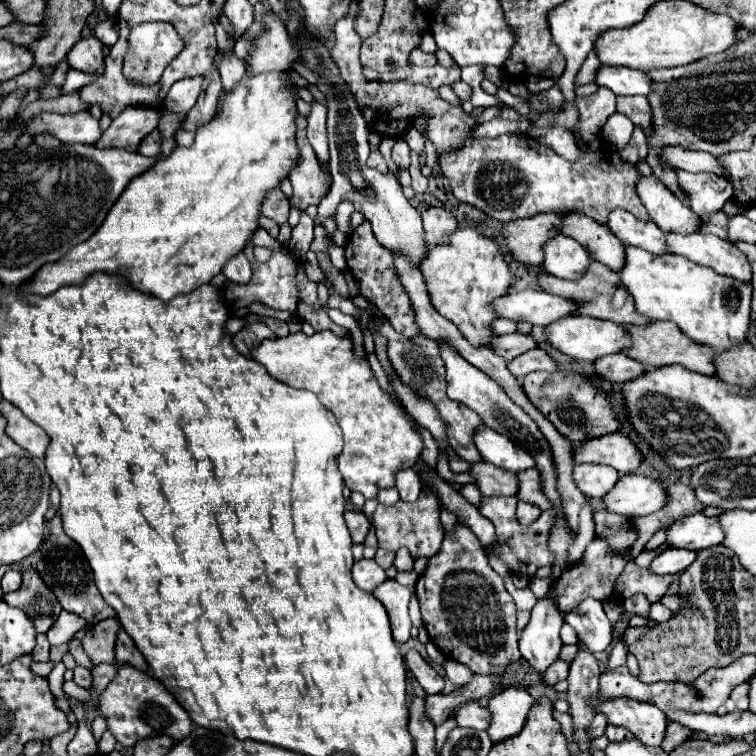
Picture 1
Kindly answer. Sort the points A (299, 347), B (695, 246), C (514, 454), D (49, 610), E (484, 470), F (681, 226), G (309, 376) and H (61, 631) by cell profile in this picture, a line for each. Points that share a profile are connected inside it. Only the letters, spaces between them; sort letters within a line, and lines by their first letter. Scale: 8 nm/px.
A G
B
C
D
E
F
H

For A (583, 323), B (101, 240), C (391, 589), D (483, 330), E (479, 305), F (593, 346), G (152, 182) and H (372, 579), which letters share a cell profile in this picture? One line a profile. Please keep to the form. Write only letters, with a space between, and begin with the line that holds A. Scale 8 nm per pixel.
A F
B G
C
D E
H

